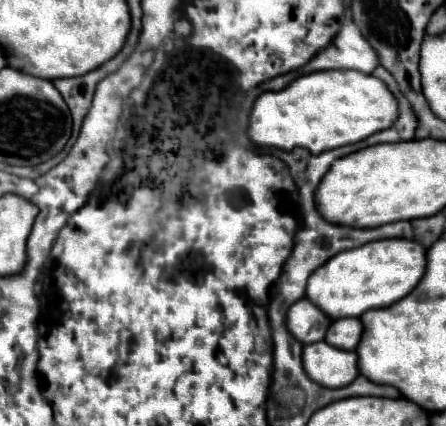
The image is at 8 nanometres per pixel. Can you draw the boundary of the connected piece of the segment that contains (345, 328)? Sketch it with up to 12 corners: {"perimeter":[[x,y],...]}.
{"perimeter":[[340,319],[330,325],[326,341],[352,351],[360,343],[360,319]]}

